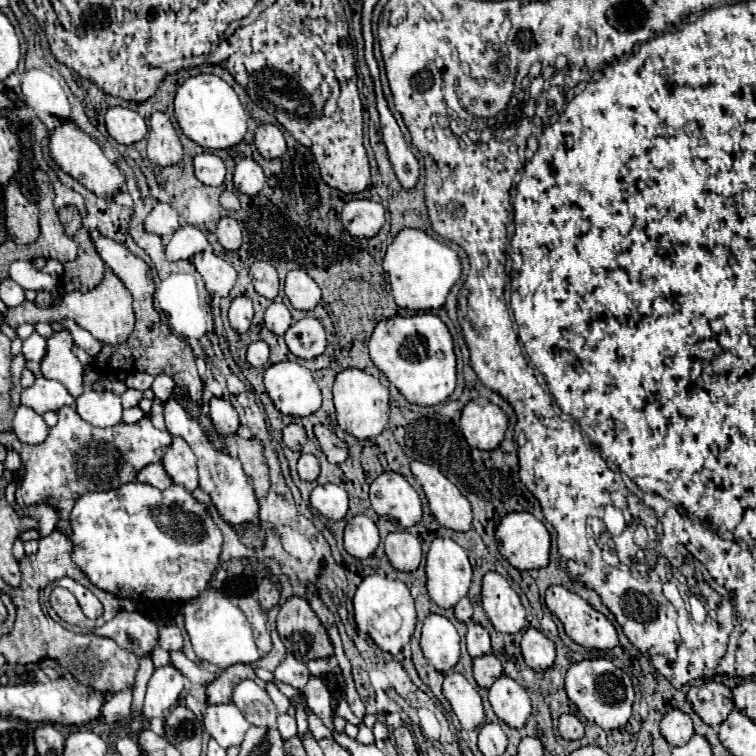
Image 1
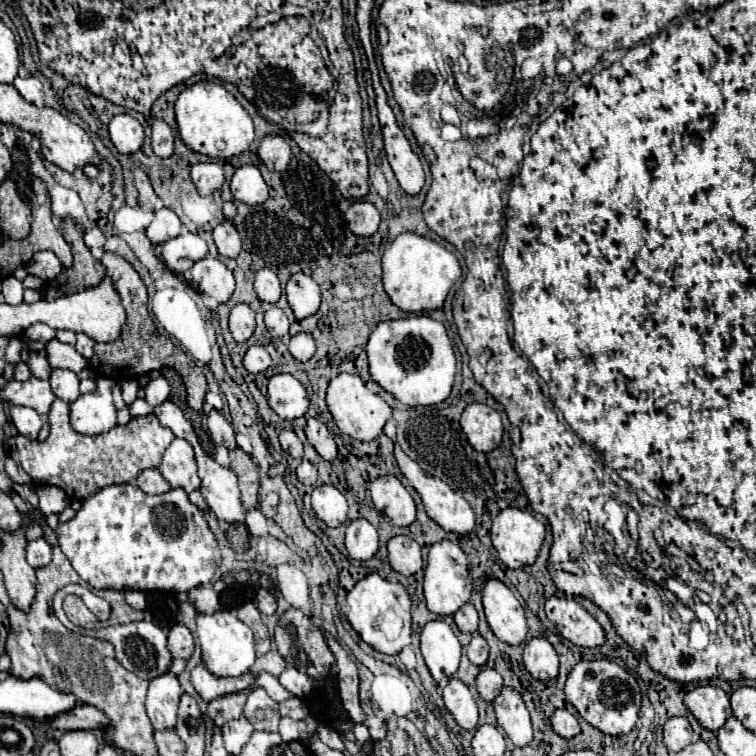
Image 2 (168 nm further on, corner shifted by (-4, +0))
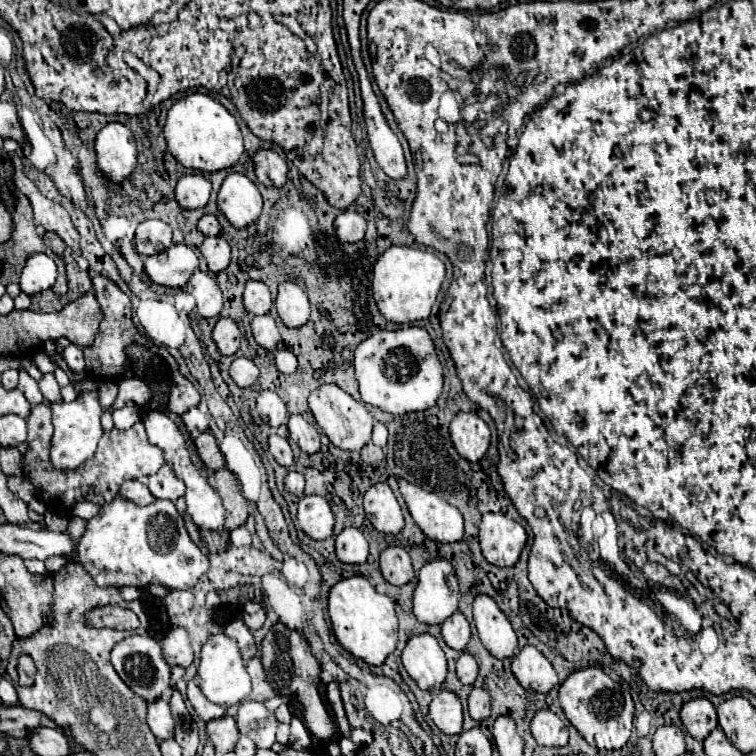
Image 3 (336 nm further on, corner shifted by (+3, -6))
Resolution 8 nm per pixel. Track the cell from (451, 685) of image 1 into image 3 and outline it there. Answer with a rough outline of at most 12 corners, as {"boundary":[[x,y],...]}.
{"boundary":[[441,689],[429,717],[445,735],[459,735],[463,709],[455,693]]}

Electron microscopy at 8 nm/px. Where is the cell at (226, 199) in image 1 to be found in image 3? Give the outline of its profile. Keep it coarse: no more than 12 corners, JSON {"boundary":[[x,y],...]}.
{"boundary":[[203,215],[197,229],[209,237],[219,233],[219,221],[213,215]]}

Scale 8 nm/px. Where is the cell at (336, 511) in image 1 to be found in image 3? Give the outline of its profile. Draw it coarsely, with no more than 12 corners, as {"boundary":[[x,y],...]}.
{"boundary":[[301,497],[299,527],[315,541],[333,535],[335,517],[325,497]]}

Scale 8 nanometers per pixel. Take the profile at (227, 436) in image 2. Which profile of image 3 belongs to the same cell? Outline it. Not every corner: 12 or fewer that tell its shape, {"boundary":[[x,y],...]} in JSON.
{"boundary":[[211,431],[195,439],[197,453],[207,469],[225,467],[225,459]]}

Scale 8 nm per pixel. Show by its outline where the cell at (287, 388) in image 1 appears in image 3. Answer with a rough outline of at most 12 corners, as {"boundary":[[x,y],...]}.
{"boundary":[[261,391],[257,413],[269,427],[287,419],[283,399],[273,391]]}

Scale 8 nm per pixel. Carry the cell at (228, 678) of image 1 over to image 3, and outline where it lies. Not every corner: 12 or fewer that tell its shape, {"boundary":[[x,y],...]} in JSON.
{"boundary":[[225,715],[207,723],[217,753],[233,751],[239,729]]}

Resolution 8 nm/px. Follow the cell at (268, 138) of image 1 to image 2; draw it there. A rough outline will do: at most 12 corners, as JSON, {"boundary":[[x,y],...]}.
{"boundary":[[276,133],[260,141],[258,157],[270,171],[284,171],[290,145]]}

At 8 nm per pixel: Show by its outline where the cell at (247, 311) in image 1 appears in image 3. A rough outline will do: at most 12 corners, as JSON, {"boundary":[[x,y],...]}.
{"boundary":[[221,317],[213,341],[221,355],[235,355],[241,333],[235,321]]}

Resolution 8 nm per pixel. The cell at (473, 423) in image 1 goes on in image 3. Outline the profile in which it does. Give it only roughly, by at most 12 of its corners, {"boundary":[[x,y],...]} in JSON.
{"boundary":[[457,413],[449,425],[457,453],[477,463],[491,431],[477,413]]}

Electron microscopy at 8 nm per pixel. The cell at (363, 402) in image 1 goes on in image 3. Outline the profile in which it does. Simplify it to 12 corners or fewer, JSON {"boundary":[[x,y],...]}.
{"boundary":[[337,385],[309,395],[309,409],[347,451],[371,439],[373,417]]}

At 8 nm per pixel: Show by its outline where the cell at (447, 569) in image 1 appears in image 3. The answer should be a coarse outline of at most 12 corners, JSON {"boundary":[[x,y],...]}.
{"boundary":[[449,561],[419,571],[413,613],[441,625],[457,611]]}

